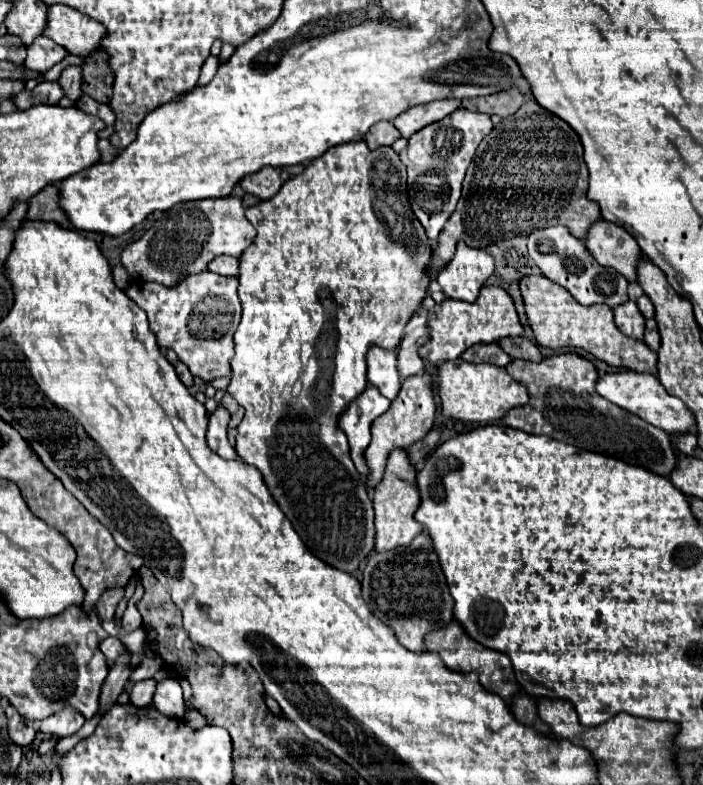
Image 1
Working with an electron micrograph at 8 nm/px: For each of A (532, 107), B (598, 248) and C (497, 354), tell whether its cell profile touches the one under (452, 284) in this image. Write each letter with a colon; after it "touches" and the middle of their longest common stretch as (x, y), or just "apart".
A: touches (454, 252)
B: apart
C: apart

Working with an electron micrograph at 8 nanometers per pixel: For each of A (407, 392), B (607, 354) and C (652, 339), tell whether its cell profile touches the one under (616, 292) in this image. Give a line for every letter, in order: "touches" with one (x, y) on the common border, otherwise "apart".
A: apart
B: touches (573, 296)
C: apart

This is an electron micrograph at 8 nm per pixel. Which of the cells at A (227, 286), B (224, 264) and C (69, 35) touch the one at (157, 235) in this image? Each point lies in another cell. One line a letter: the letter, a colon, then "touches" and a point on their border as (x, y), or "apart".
A: touches (164, 284)
B: touches (218, 256)
C: apart

